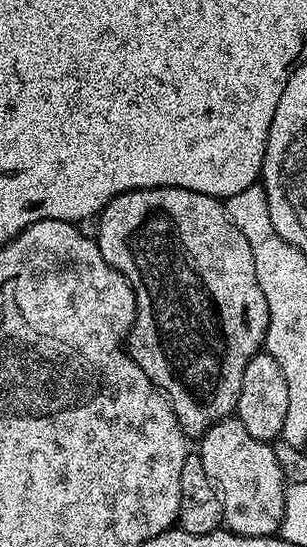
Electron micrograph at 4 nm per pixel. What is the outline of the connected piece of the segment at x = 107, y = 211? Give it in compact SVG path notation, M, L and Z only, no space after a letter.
M154 187L123 193L110 199L108 206L98 216L100 226L95 243L102 251L102 259L106 259L110 267L123 273L128 285L134 291L136 300L136 318L126 338L128 354L132 356L134 363L138 363L138 367L142 367L142 371L146 371L146 375L154 382L157 389L167 396L185 437L199 439L204 436L207 429L214 427L214 423L225 421L227 417L235 414L238 395L242 391L242 375L246 371L246 363L250 363L250 359L261 352L264 336L268 330L266 295L262 295L262 287L254 271L254 255L250 255L250 243L246 243L246 235L242 235L242 231L238 231L238 227L234 227L234 223L228 218L223 200L202 195L198 191L186 191L182 187Z

